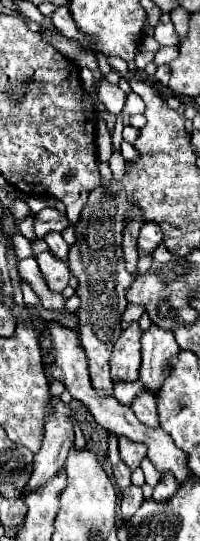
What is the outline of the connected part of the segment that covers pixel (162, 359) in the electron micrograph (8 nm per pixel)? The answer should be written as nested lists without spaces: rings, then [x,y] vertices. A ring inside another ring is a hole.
[[[151,326],[147,332],[143,332],[141,338],[141,354],[143,362],[139,368],[139,380],[143,382],[145,390],[149,394],[157,394],[161,390],[161,384],[165,382],[165,374],[169,360],[181,352],[179,344],[173,338],[171,330],[163,330],[159,326]]]

